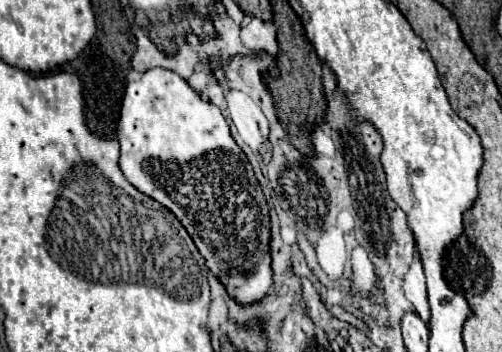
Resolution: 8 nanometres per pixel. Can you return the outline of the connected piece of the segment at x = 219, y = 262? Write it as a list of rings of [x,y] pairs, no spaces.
[[[151,68],[125,90],[117,122],[117,138],[121,144],[119,168],[125,178],[137,190],[167,206],[181,220],[199,252],[205,256],[209,270],[225,284],[227,292],[237,302],[245,304],[263,298],[273,284],[269,256],[269,210],[253,168],[249,160],[245,166],[245,154],[231,138],[229,124],[221,110],[211,102],[201,100],[201,96],[175,72]]]

